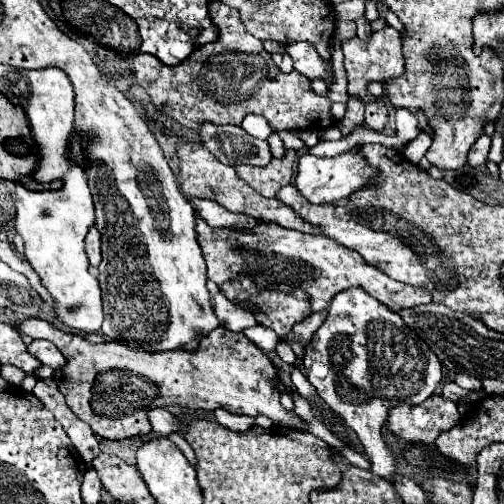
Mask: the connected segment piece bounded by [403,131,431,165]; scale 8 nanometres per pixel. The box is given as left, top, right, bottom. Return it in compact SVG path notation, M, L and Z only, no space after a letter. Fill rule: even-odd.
M421 131L417 139L413 139L411 143L407 143L407 147L405 147L403 155L405 155L409 161L413 161L413 165L419 165L421 157L423 157L423 155L425 155L425 151L429 149L429 145L431 145L431 137L429 137L427 133L423 133L423 131Z

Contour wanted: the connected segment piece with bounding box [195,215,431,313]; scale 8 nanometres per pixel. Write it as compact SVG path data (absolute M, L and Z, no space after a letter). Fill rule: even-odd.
M199 215L195 217L197 243L207 261L207 277L217 285L235 281L239 275L247 275L253 277L259 289L305 289L313 313L329 309L331 299L353 285L361 287L365 293L385 303L393 311L431 303L431 293L427 289L409 287L383 275L379 269L369 267L357 251L335 251L333 243L313 243L313 235L299 235L299 231L285 229L277 223L261 223L257 229L249 229L249 233L239 229L215 231L205 219Z

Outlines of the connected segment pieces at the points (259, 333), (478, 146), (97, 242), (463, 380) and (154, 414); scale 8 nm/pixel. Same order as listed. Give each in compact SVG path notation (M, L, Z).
M257 325L257 327L251 327L251 329L245 329L243 331L247 339L251 339L257 347L261 347L263 351L273 351L279 337L273 333L273 329L267 329L263 325Z
M481 135L479 141L473 145L473 149L469 151L467 165L469 165L469 167L483 167L483 165L487 163L489 147L491 147L491 139L489 139L487 135Z
M93 227L89 231L89 239L87 239L87 257L89 257L89 263L91 265L99 265L101 263L101 233Z
M459 373L459 375L455 377L455 381L457 381L457 385L459 385L459 387L465 387L465 389L469 389L469 391L483 391L481 381L479 381L479 379L475 379L475 377L471 377L471 375Z
M151 409L149 423L157 435L169 435L173 431L181 431L177 417L173 417L173 413L169 413L167 409Z

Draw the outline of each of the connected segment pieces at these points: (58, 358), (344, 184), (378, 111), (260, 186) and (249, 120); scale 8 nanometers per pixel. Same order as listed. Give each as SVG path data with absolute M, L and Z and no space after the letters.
M31 341L29 345L27 345L27 349L43 363L43 365L47 365L47 367L51 367L51 369L63 369L65 365L67 365L67 361L65 361L65 357L63 357L63 353L53 345L53 343L49 343L49 341Z
M357 147L351 149L345 155L327 159L327 157L315 157L309 153L303 153L299 157L299 169L297 169L297 177L295 177L295 187L297 191L311 203L315 205L325 205L325 203L335 203L339 199L349 197L353 191L361 189L363 185L367 185L369 181L375 179L377 171L369 165L365 165L365 161L357 155Z
M371 101L365 105L365 127L373 129L373 131L381 131L387 123L387 107L385 103Z
M285 149L283 159L271 159L269 167L249 167L249 165L237 165L237 175L247 181L255 191L259 191L265 197L275 197L275 193L289 185L293 179L293 163L295 163L297 151Z
M247 115L247 117L243 119L241 127L243 127L249 135L253 135L253 137L257 137L257 139L267 139L267 137L273 133L271 127L267 125L267 121L261 119L259 115Z

